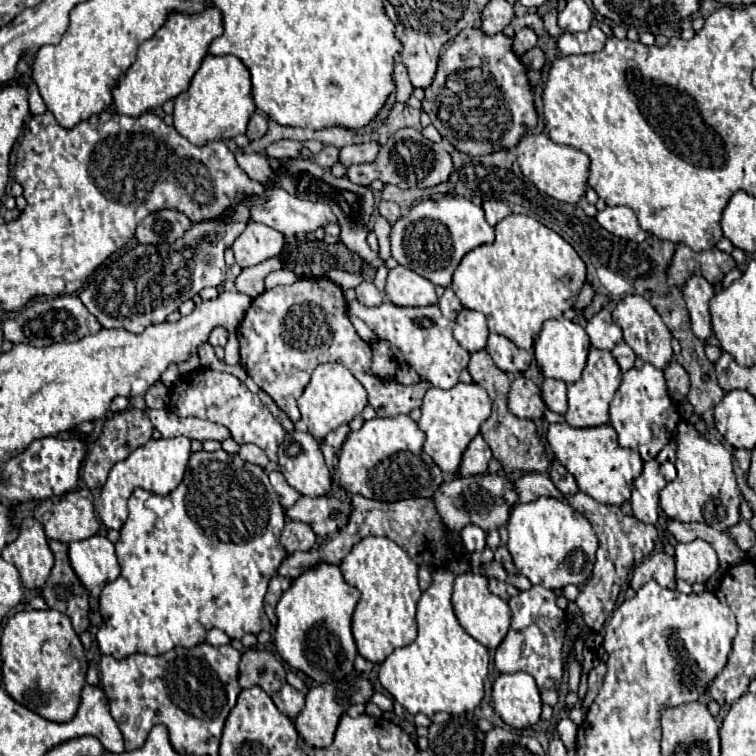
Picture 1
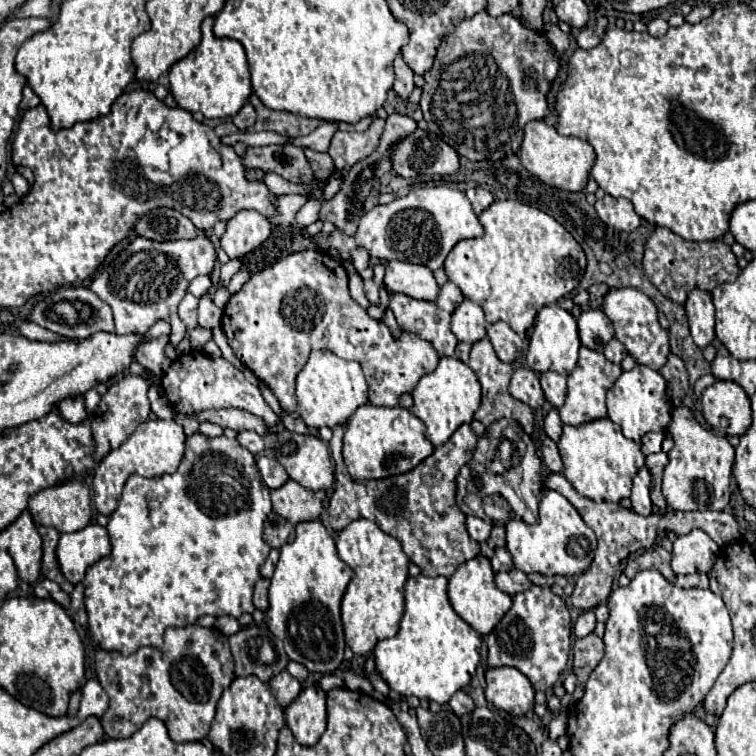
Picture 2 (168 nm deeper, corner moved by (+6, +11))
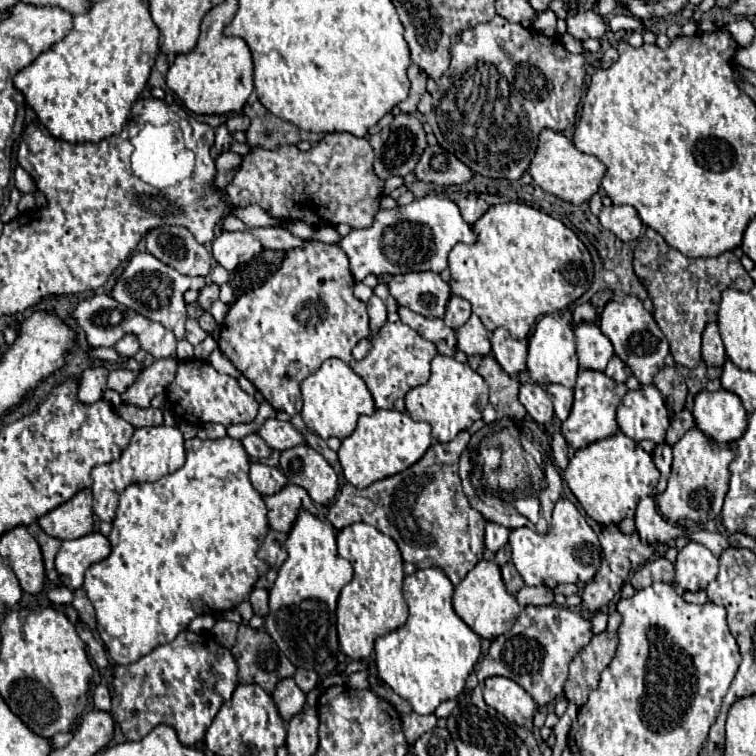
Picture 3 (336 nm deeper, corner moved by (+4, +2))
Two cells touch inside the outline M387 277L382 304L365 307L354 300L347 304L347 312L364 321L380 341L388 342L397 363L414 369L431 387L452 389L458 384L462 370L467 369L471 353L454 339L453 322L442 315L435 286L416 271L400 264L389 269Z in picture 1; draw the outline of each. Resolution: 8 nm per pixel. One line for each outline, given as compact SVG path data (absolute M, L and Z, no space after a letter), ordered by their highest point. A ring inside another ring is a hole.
M402 265L389 269L383 293L385 300L400 307L424 307L438 304L435 286L416 271Z
M354 300L347 304L347 312L364 321L378 335L380 341L388 342L396 362L414 369L420 379L431 387L452 389L458 384L462 370L467 369L471 353L454 339L453 322L442 315L437 304L400 307L385 300L376 307L365 307L358 300Z

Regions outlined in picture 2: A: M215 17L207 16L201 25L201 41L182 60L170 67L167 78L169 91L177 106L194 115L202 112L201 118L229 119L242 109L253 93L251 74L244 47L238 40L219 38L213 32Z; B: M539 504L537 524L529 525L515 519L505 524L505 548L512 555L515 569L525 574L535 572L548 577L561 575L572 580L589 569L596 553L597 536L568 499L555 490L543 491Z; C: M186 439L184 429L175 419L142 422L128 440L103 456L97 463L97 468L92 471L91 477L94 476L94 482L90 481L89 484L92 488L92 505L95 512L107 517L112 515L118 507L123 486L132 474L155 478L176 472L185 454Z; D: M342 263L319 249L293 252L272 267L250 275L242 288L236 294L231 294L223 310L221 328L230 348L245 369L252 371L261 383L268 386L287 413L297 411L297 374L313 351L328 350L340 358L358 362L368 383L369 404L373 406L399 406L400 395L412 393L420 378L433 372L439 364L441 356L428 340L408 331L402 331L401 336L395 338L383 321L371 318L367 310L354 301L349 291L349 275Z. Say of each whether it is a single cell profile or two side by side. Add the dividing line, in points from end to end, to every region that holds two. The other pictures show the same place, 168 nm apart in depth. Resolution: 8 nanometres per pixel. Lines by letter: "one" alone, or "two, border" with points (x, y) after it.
A: one
B: one
C: one
D: one

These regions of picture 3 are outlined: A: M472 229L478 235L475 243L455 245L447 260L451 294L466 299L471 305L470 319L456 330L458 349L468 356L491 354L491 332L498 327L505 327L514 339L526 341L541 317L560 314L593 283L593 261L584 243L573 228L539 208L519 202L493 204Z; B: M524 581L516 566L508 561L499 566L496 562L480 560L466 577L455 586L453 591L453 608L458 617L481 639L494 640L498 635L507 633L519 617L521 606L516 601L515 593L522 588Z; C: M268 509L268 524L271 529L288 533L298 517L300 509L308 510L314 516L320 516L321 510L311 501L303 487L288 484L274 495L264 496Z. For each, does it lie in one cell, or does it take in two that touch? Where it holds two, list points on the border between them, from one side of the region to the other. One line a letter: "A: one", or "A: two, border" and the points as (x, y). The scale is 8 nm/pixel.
A: two, border (471, 313), (473, 312), (490, 332)
B: two, border (500, 566), (504, 586), (514, 595)
C: one

